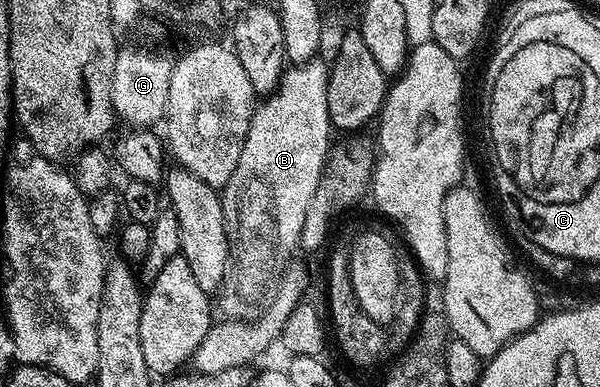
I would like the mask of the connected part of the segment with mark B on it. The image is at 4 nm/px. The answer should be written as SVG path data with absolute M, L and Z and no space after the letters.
M318 57L310 59L308 63L288 66L284 70L275 86L275 92L256 106L236 168L228 183L221 188L223 224L227 226L229 244L229 266L217 291L217 307L224 311L222 314L226 318L248 320L260 314L277 277L284 274L283 266L286 265L287 258L299 247L305 211L323 175L324 164L329 156L327 146L330 145L333 134L327 96L328 70L328 64Z

